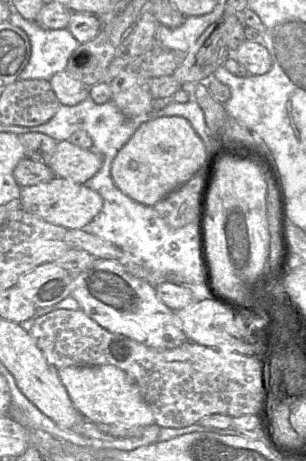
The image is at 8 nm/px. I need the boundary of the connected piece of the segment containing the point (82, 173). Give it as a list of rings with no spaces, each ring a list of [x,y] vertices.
[[[58,141],[49,168],[58,177],[84,184],[102,167],[102,156],[92,149],[81,149],[67,141]]]

